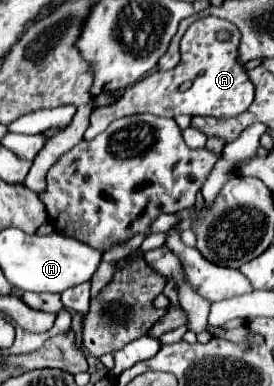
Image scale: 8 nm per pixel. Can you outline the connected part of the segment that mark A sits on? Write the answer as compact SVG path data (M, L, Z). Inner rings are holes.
M207 16L193 22L181 40L181 62L173 70L165 70L165 72L155 70L153 74L135 82L115 104L105 108L95 108L91 112L91 124L85 132L85 140L93 140L97 134L107 130L107 126L113 120L131 114L151 112L155 116L167 116L167 118L169 116L175 118L179 114L231 118L245 112L255 98L255 88L247 76L247 70L239 62L239 38L241 38L239 28L221 18ZM217 30L229 30L233 38L229 42L219 42L215 38ZM199 70L203 70L203 76L197 76ZM187 80L193 80L191 88L179 90L181 84L185 84Z

